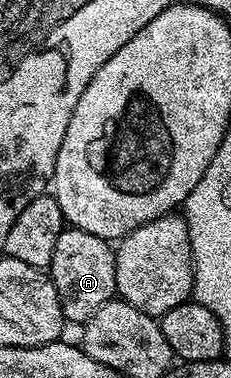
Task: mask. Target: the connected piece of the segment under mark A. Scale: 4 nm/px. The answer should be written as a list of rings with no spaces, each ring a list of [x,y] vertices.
[[[73,226],[63,227],[60,238],[56,238],[56,250],[52,250],[48,275],[62,299],[62,315],[69,323],[71,320],[77,326],[85,325],[104,302],[115,299],[118,287],[114,253],[111,241]]]

